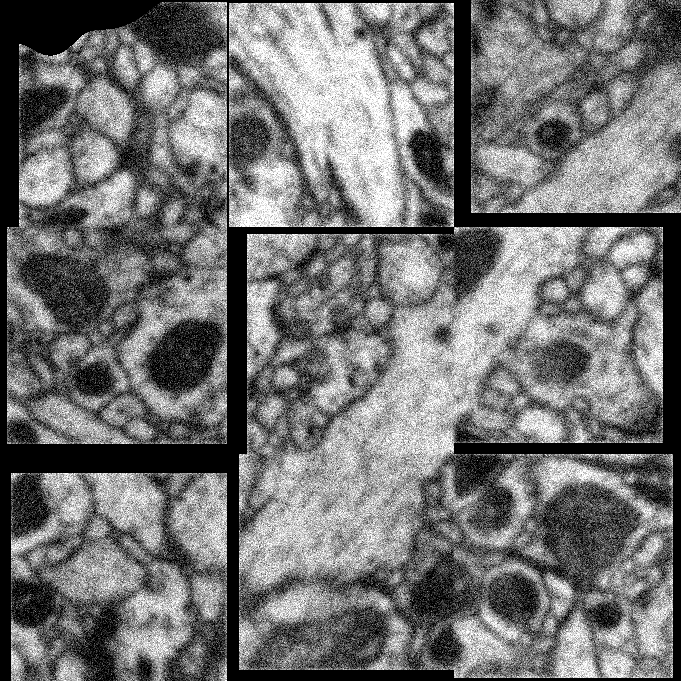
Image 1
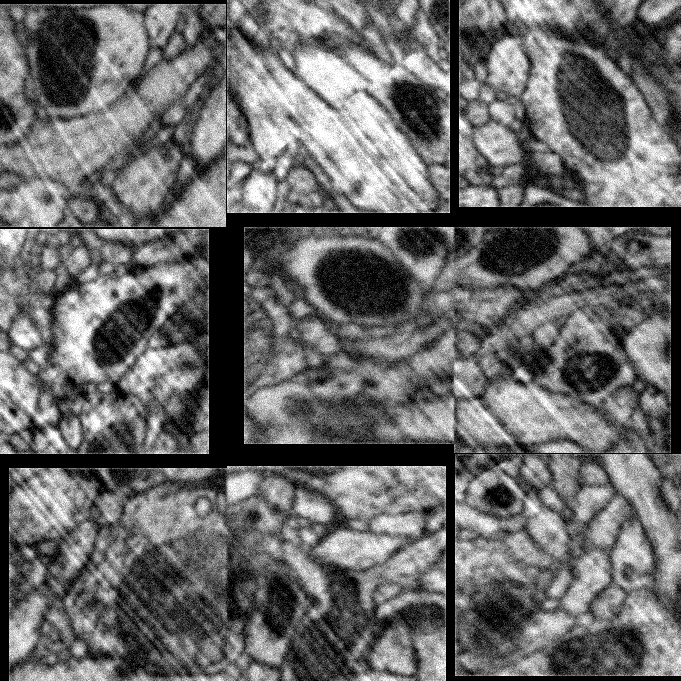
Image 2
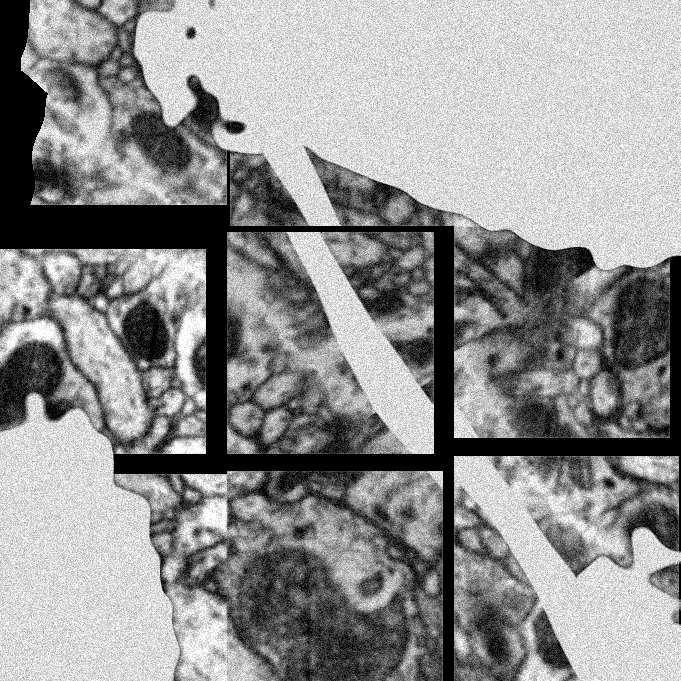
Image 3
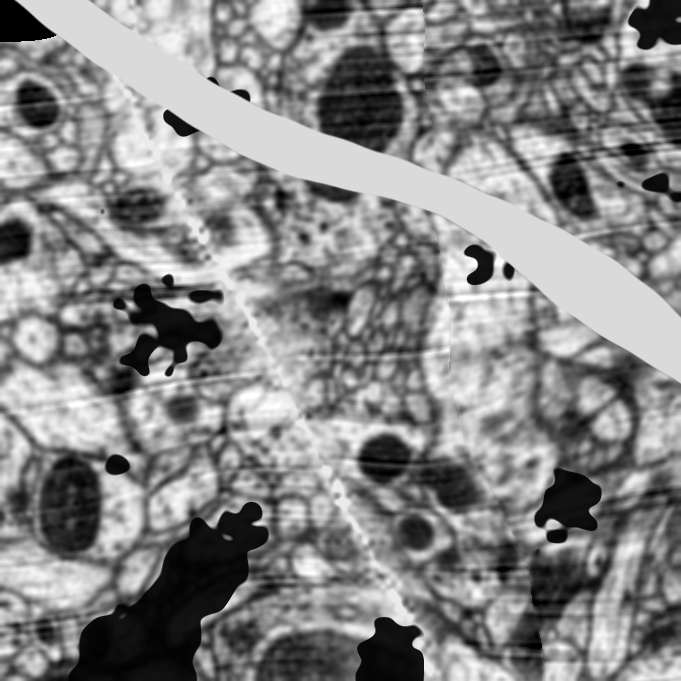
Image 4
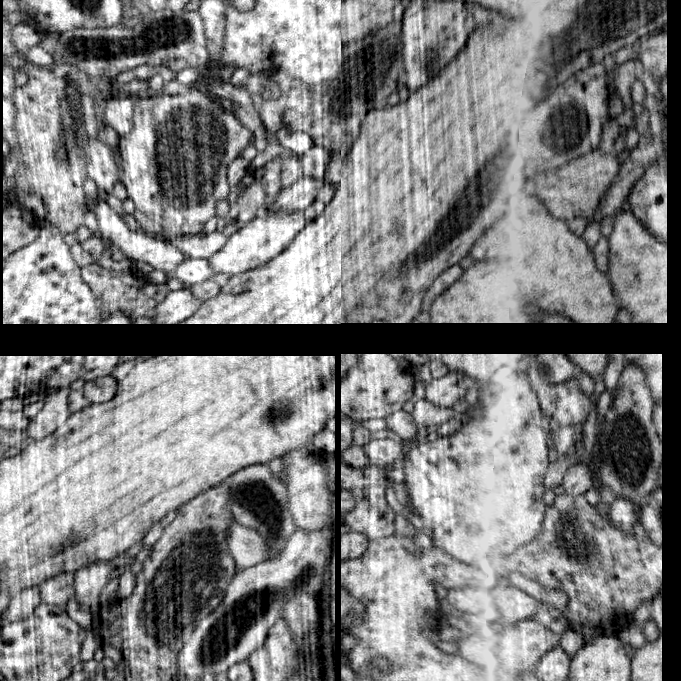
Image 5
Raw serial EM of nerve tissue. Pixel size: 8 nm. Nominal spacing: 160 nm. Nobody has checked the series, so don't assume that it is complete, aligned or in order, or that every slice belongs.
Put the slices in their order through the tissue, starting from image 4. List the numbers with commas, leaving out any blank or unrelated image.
4, 2, 3, 1, 5

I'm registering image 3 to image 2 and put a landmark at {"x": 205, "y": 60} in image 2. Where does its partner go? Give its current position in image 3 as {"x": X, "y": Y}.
{"x": 160, "y": 503}

